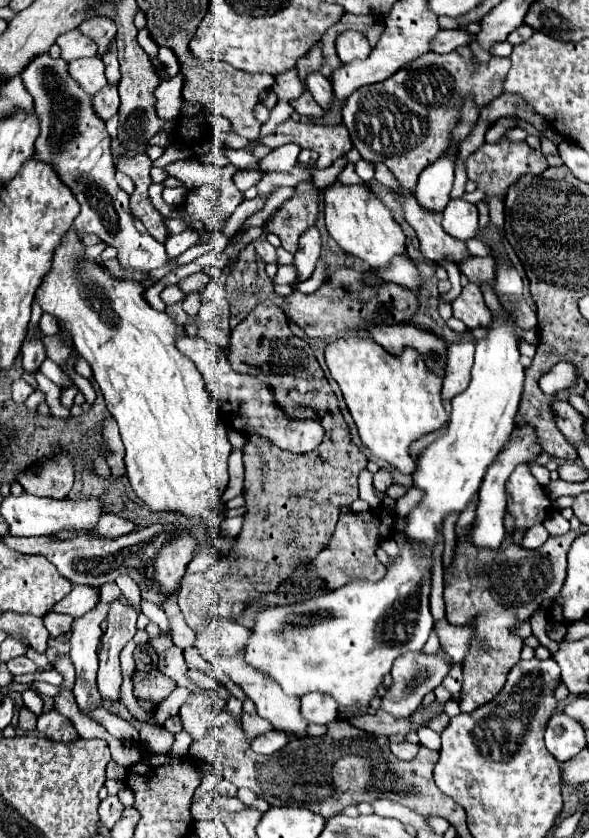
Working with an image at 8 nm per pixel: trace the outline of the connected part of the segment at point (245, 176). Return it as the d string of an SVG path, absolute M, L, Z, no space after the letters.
M237 171L237 173L233 175L233 181L235 181L235 185L237 185L239 191L245 191L245 189L253 187L259 179L261 179L261 173L245 173L245 171Z

